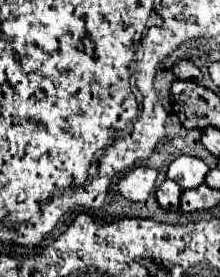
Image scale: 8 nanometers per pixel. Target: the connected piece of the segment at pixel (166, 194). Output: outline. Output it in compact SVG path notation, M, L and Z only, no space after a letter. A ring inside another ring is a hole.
M163 180L161 186L157 188L157 202L165 210L179 210L179 198L181 198L181 188L173 180Z

